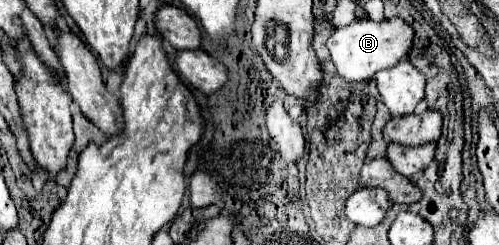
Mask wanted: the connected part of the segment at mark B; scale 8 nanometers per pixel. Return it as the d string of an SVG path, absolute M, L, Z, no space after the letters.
M356 18L346 28L336 28L326 46L332 54L338 74L346 82L360 82L360 80L372 80L378 70L398 64L398 60L402 60L410 52L412 42L414 42L414 30L400 18L384 18L382 22Z

